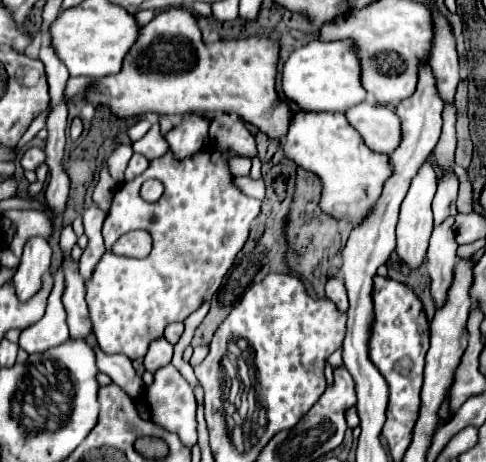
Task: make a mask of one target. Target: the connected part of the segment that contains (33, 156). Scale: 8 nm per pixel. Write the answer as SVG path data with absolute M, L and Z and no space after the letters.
M30 147L28 151L24 151L24 155L20 157L20 165L24 169L36 169L42 161L44 161L44 151L40 147Z

